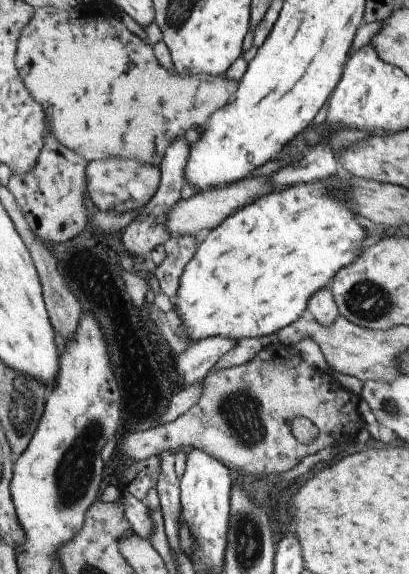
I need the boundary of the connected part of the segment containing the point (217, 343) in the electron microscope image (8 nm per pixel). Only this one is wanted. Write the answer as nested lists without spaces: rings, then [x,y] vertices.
[[[220,335],[195,342],[186,351],[174,356],[175,371],[182,376],[184,385],[190,387],[202,381],[206,374],[214,368],[220,357],[236,347],[236,343],[238,341],[226,339]]]

